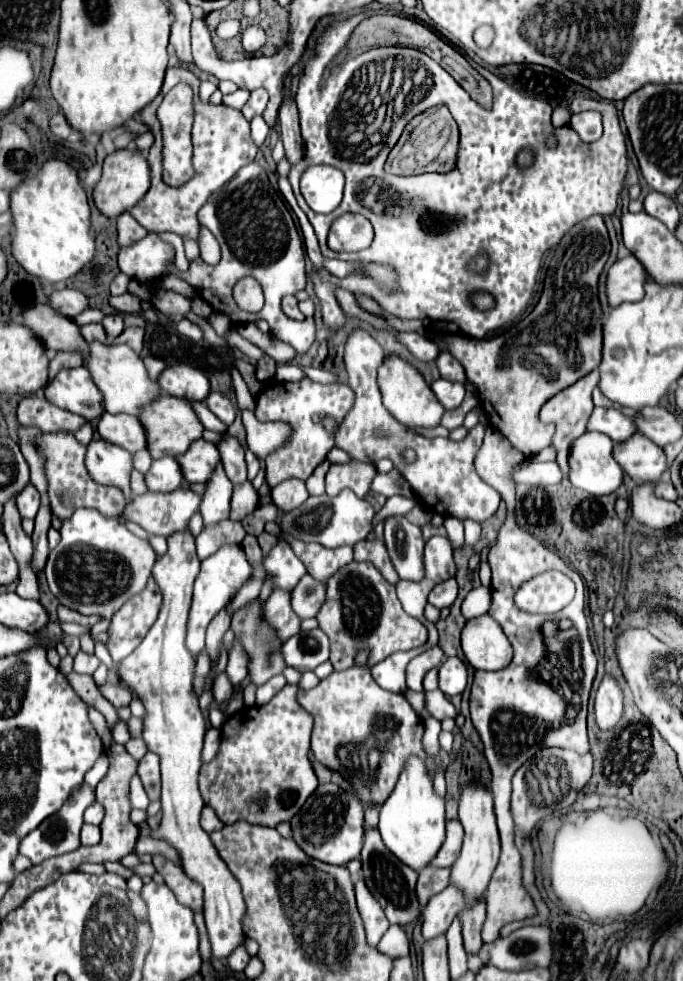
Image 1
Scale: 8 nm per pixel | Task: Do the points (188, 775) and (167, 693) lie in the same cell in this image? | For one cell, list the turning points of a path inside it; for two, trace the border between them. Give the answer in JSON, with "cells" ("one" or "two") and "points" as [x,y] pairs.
{"cells":"one","points":[[183,734]]}

